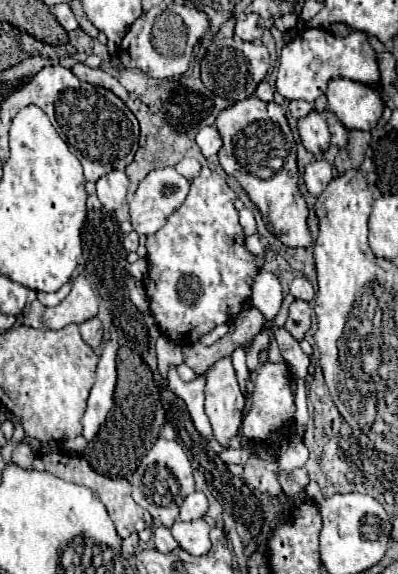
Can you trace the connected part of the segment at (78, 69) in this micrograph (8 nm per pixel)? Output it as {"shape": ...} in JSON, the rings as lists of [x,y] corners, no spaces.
{"shape":[[[76,64],[72,68],[72,72],[82,80],[82,82],[88,82],[88,84],[96,84],[96,86],[104,86],[108,90],[112,90],[118,98],[122,98],[124,102],[128,100],[128,90],[114,78],[110,76],[108,72],[100,70],[100,68],[88,68],[86,64]]]}

